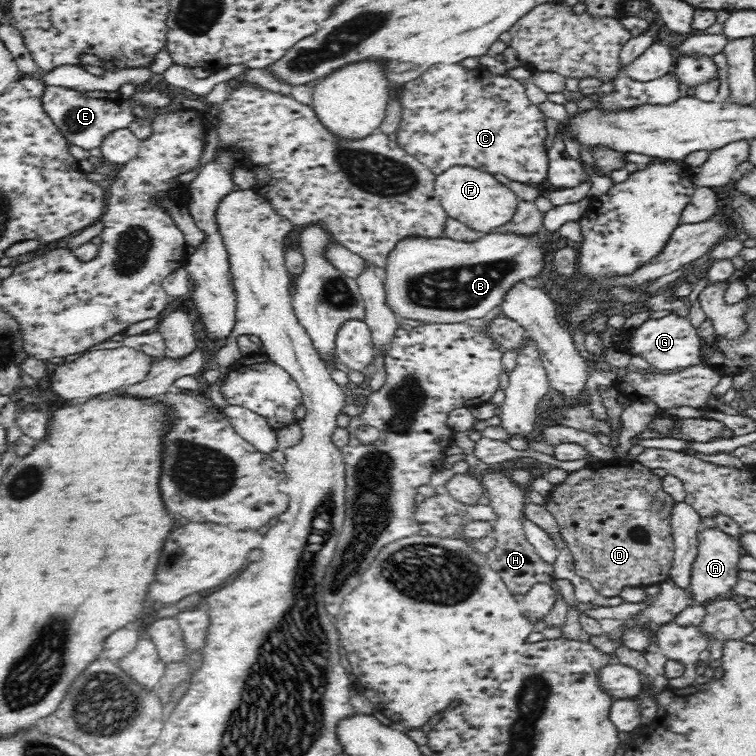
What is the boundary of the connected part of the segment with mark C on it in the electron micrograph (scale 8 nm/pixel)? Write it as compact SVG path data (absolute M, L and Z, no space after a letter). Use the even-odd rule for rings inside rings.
M459 63L432 66L432 70L426 70L416 80L402 85L398 99L402 116L395 142L435 175L451 166L471 166L491 175L504 174L510 180L524 184L538 184L547 178L549 169L548 150L544 145L548 136L546 117L524 91L519 80L495 76L481 65L475 70L466 69Z

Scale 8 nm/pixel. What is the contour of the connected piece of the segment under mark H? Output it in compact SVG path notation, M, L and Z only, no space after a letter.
M502 471L488 473L480 482L483 484L485 498L490 501L489 506L498 515L498 518L491 522L493 526L491 536L496 541L496 546L492 552L484 554L491 569L502 577L513 595L528 594L534 584L544 583L554 587L557 579L554 575L554 565L540 558L533 546L528 543L523 529L523 509L528 502L527 488L512 483L509 476Z

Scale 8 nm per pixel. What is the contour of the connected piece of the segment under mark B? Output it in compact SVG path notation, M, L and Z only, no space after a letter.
M587 197L553 207L543 215L544 230L538 230L534 236L492 232L472 242L446 237L400 239L388 254L382 273L387 305L398 319L446 324L480 322L480 318L484 318L489 324L500 314L499 304L516 283L532 277L541 279L547 266L542 244L546 244L551 239L550 234L558 232L565 222L580 221L591 202Z

